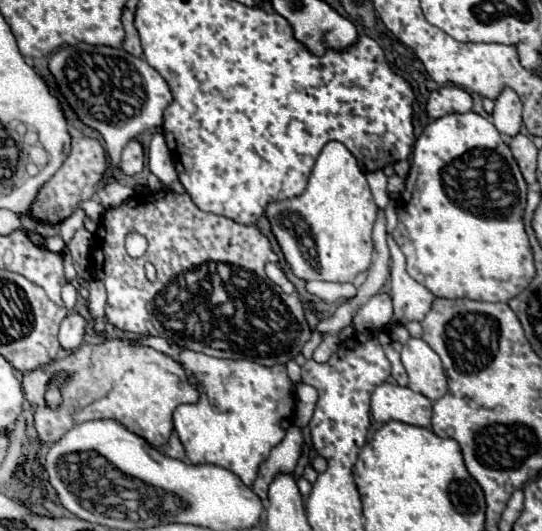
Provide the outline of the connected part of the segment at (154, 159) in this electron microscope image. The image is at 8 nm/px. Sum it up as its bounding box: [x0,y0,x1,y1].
[149,133,177,187]

